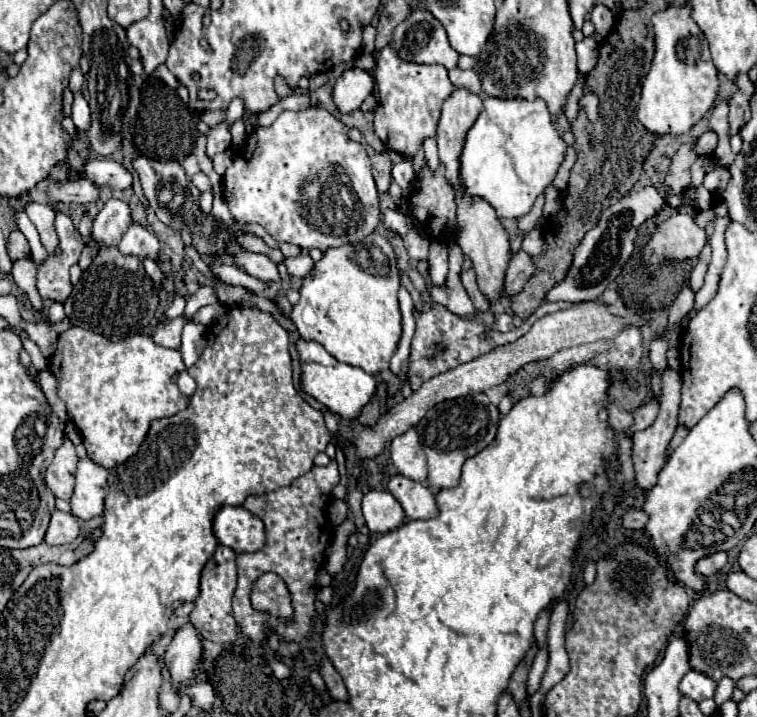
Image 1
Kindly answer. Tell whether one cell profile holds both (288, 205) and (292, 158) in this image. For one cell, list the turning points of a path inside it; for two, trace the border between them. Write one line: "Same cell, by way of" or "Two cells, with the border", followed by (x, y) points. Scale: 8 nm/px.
Same cell, by way of (274, 196), (287, 183)

